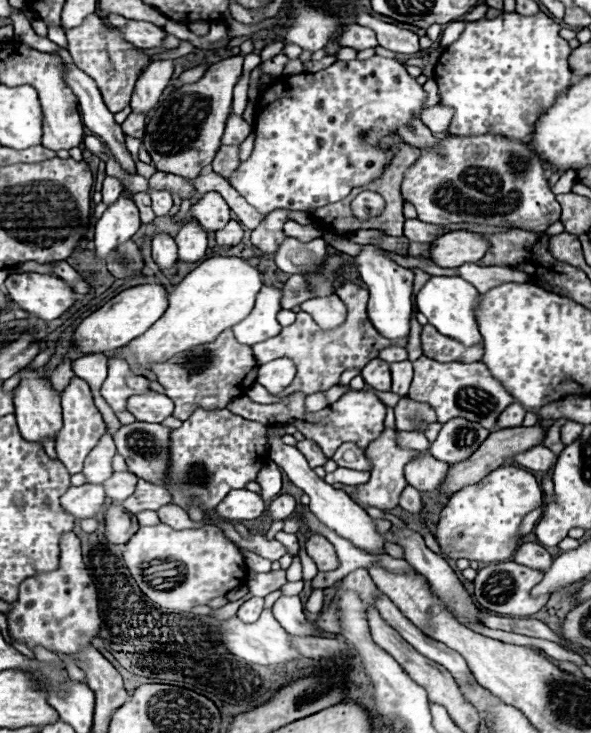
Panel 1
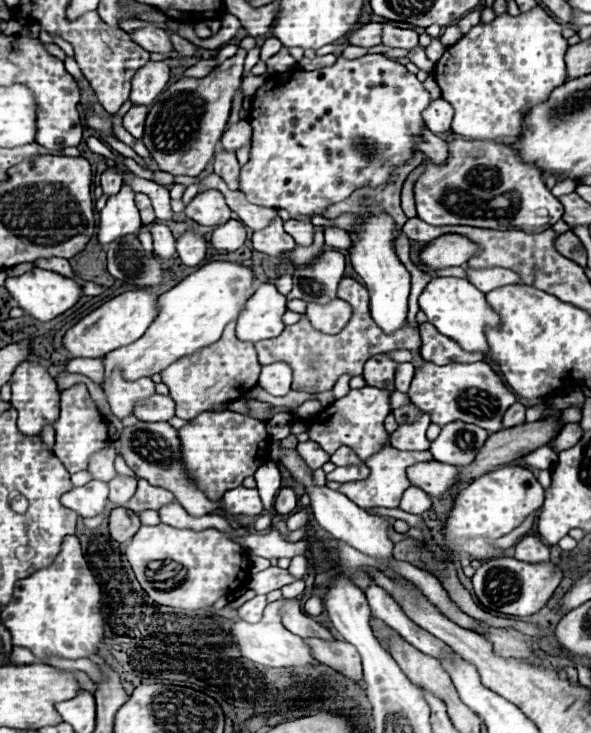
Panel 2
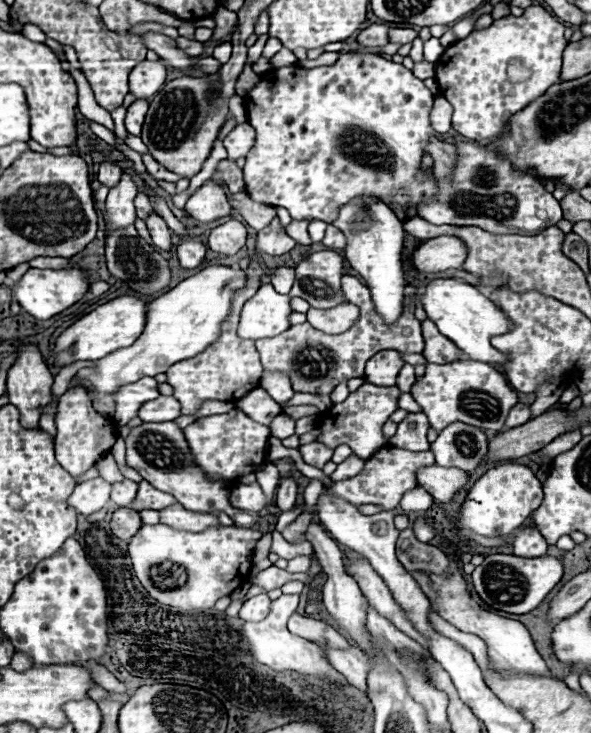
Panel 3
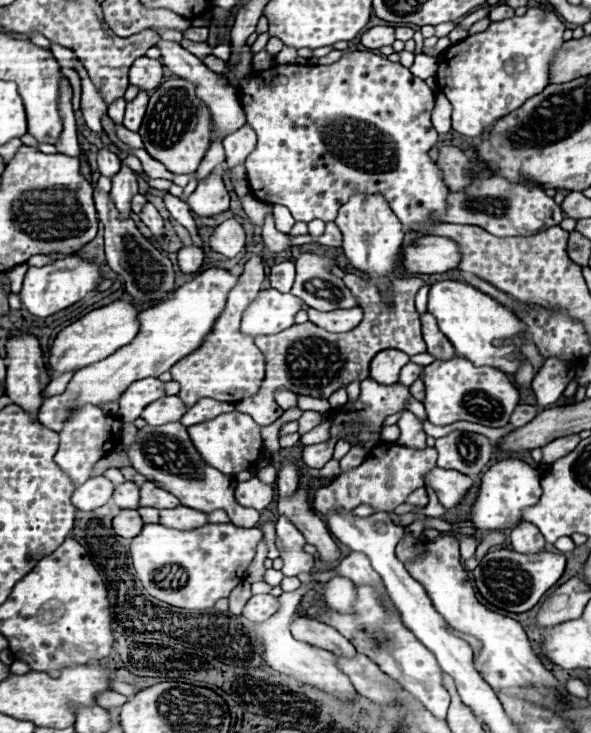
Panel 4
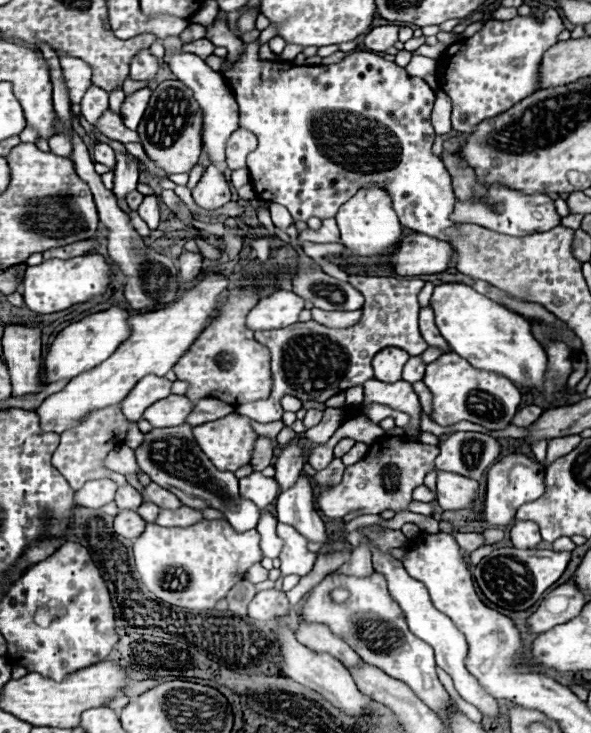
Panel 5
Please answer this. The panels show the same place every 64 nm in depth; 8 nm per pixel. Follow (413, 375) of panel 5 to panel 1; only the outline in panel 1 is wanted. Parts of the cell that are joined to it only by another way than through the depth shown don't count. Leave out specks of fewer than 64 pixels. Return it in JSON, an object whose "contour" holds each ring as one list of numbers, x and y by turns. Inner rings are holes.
{"contour":[[402,360,402,362,392,362,392,392,398,396,406,396,410,382,412,382,412,362]]}

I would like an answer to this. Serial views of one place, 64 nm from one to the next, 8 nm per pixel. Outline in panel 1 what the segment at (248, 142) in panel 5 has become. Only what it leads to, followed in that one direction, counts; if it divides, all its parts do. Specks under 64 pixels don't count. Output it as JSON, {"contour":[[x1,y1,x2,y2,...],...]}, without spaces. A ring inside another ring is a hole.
{"contour":[[230,114,228,122,226,122,224,136,222,136,222,144,240,144,248,138,250,132,252,132,252,126,242,116]]}

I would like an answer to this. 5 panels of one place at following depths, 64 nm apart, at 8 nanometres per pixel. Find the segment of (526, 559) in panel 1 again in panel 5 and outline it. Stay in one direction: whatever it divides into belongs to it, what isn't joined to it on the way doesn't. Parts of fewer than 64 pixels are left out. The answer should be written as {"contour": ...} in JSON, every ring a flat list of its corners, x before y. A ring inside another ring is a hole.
{"contour":[[516,520,516,524,510,530,510,538,514,548,522,548,522,550,534,550,542,542,538,524,530,520]]}

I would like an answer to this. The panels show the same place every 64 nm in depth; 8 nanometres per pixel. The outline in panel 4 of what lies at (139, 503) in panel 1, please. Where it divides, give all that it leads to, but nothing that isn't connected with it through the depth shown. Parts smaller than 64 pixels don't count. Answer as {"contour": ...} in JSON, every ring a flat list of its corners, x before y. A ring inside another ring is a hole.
{"contour":[[144,482,140,488,140,508,142,506,164,510,164,508,176,508,180,506,180,502,176,496,170,496,170,492,154,486,152,482]]}

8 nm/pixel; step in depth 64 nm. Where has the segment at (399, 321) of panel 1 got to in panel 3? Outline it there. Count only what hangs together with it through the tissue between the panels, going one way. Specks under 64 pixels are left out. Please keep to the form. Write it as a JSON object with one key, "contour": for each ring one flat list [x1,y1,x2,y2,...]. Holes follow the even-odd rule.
{"contour":[[350,202,338,212,338,218,332,224,340,228,348,238,348,246,344,248,346,260,364,278,366,286,370,288,376,314,384,320,384,324,388,326,394,324,404,312,404,288,408,284,400,260,402,242,404,242,402,222,382,202,372,202,366,208,358,206,358,202]]}

